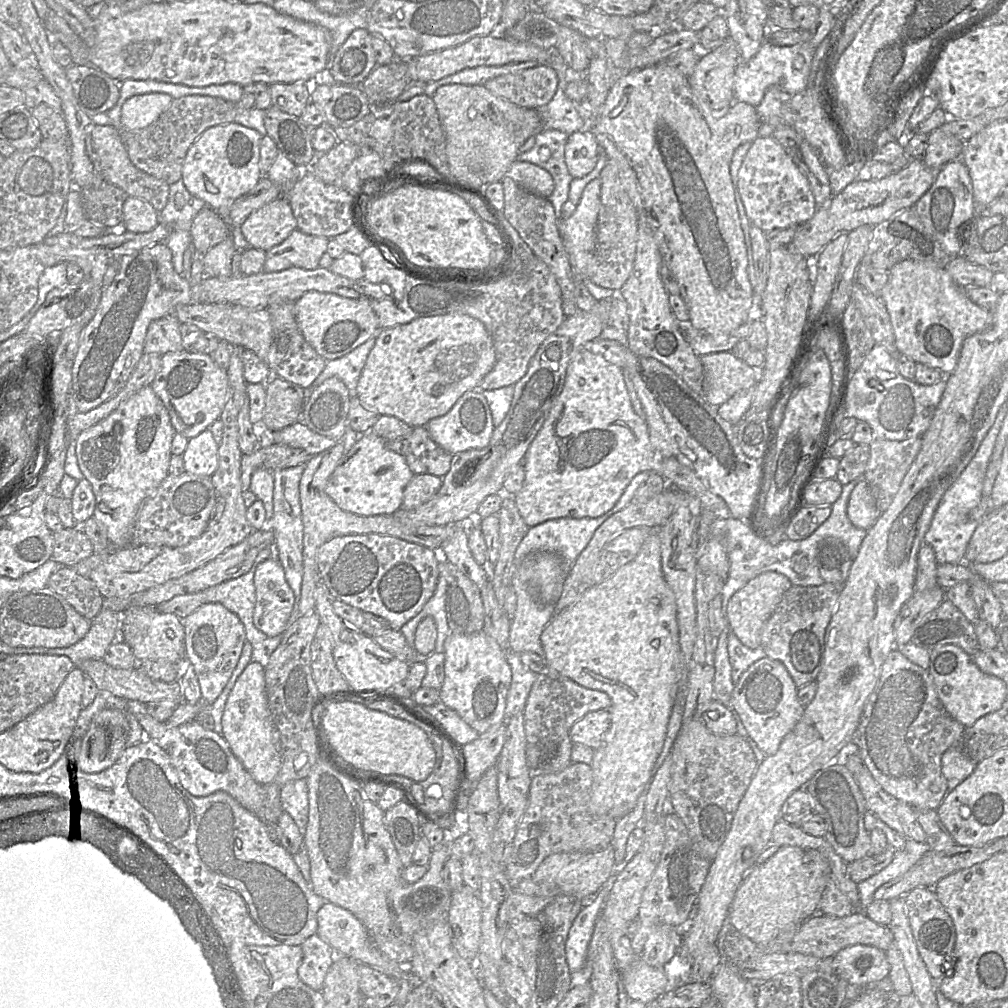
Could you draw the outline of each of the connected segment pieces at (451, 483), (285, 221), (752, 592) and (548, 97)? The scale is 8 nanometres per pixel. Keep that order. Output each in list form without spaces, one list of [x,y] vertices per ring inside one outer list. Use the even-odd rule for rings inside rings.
[[[600,300],[590,311],[578,310],[574,315],[565,317],[561,325],[540,345],[532,357],[526,374],[514,385],[510,408],[503,421],[494,428],[489,444],[482,449],[470,449],[452,455],[449,471],[441,478],[438,492],[426,503],[406,510],[400,507],[392,516],[404,525],[442,526],[461,521],[465,518],[476,519],[476,511],[481,502],[489,495],[503,493],[503,482],[514,467],[521,465],[531,442],[541,429],[549,411],[564,386],[567,366],[575,354],[588,342],[599,338],[608,325],[611,300]]]
[[[282,195],[254,210],[240,226],[250,246],[263,251],[282,243],[296,228],[292,209]]]
[[[767,571],[751,579],[743,588],[733,594],[726,609],[728,626],[745,646],[750,649],[761,647],[762,628],[791,586],[791,581],[785,575]]]
[[[538,66],[498,76],[486,81],[483,86],[520,107],[537,109],[553,99],[558,77],[551,67]]]

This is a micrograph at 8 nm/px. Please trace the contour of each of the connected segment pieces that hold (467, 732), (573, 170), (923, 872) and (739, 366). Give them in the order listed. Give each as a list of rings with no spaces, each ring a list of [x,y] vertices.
[[[442,702],[429,706],[413,705],[440,723],[461,746],[473,742],[480,736],[454,710],[448,708]]]
[[[577,131],[568,137],[565,145],[565,162],[573,178],[582,178],[596,166],[600,146],[592,131]]]
[[[1001,837],[983,846],[961,846],[958,844],[941,851],[929,849],[907,872],[880,886],[873,895],[874,900],[892,900],[904,896],[917,887],[933,888],[942,878],[969,868],[977,863],[987,860],[992,855],[1004,850],[1007,837]]]
[[[730,351],[700,357],[704,372],[703,395],[713,406],[720,406],[742,389],[756,385],[758,370]]]

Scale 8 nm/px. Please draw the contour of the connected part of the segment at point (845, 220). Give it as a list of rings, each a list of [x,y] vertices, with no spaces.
[[[911,158],[906,167],[879,180],[855,180],[825,205],[817,208],[811,219],[797,226],[788,250],[804,257],[818,254],[837,234],[859,226],[875,226],[898,212],[913,207],[931,187],[938,170],[925,165],[921,158]]]

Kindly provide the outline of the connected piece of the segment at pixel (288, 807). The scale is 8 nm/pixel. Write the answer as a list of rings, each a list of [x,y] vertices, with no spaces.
[[[307,780],[290,781],[283,785],[280,791],[280,800],[283,810],[292,817],[299,830],[304,832],[309,815]]]

